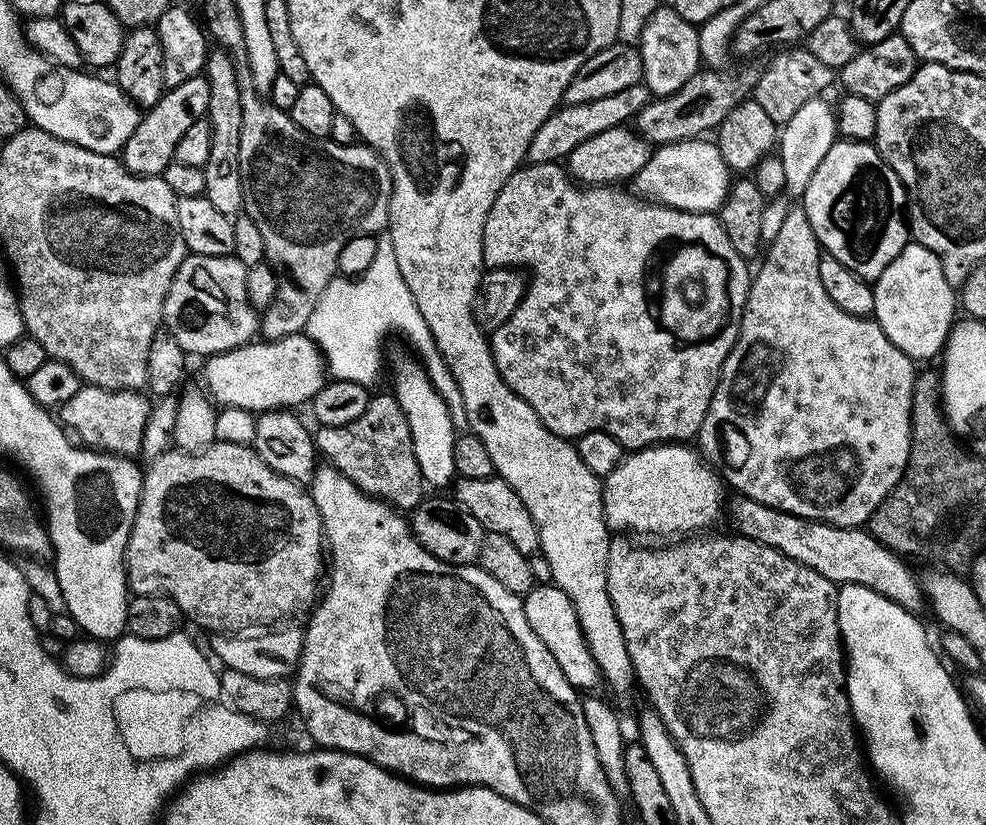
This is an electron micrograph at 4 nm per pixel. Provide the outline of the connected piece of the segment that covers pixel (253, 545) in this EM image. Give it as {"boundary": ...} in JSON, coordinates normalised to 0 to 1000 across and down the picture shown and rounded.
{"boundary":[[[224,533],[203,548],[171,545],[157,554],[151,562],[154,564],[145,573],[146,587],[142,592],[140,618],[130,648],[130,664],[126,668],[126,691],[130,695],[130,712],[137,721],[172,724],[192,753],[196,752],[197,755],[212,761],[212,767],[215,768],[252,768],[257,764],[272,764],[291,753],[288,752],[291,747],[300,747],[308,741],[311,743],[322,731],[323,719],[327,713],[327,699],[331,693],[331,656],[323,613],[318,613],[315,595],[307,585],[274,570],[274,565],[266,560],[259,543],[251,538]]]}

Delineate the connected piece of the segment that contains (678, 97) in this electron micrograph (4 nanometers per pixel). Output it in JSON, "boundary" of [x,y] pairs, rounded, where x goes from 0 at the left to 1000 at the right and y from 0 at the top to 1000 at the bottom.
{"boundary":[[[715,81],[706,87],[704,95],[700,95],[700,99],[692,104],[692,109],[686,109],[678,116],[658,120],[656,128],[645,141],[644,159],[662,177],[705,170],[715,162],[725,161],[736,138],[740,138],[744,128],[748,128],[766,113],[772,90],[770,81],[751,82],[747,87],[738,86]]]}

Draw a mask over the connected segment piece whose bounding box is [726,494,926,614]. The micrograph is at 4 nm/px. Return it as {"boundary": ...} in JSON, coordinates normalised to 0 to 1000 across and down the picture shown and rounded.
{"boundary":[[[743,600],[737,607],[736,621],[742,624],[742,635],[749,648],[773,657],[773,662],[781,662],[785,667],[789,667],[797,676],[805,676],[805,681],[809,681],[813,686],[822,686],[822,691],[826,691],[830,696],[834,696],[834,701],[844,704],[849,710],[857,708],[873,708],[882,715],[886,715],[890,720],[898,722],[903,730],[907,730],[911,735],[915,735],[920,742],[933,744],[938,741],[939,724],[934,704],[929,703],[927,695],[921,690],[922,680],[918,675],[905,669],[898,659],[891,659],[884,646],[871,640],[851,640],[848,635],[839,635],[836,630],[818,630],[812,625],[805,623],[797,623],[793,618],[789,618],[785,613],[777,613],[773,608],[765,608],[765,604]]]}

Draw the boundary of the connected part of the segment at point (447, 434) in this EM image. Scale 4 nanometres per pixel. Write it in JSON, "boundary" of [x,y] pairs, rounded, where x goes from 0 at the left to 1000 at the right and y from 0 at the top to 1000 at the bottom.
{"boundary":[[[410,441],[402,456],[400,479],[412,507],[416,512],[416,531],[420,536],[420,555],[424,555],[424,565],[430,576],[431,588],[450,592],[459,585],[460,570],[460,536],[465,522],[458,514],[456,497],[452,487],[442,476],[441,468],[428,450],[427,442]]]}

